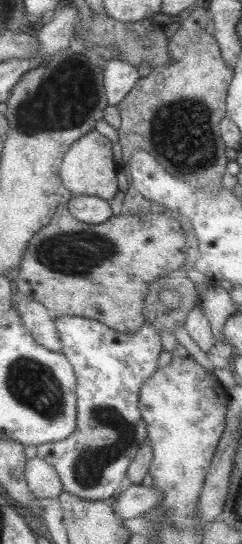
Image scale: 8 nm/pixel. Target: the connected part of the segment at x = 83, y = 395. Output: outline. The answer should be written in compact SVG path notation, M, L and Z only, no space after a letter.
M82 316L56 317L55 326L62 344L60 353L66 357L75 374L75 428L58 442L39 444L35 456L54 467L64 491L91 500L114 497L129 462L146 442L146 427L138 410L138 396L142 382L158 369L158 357L163 350L159 334L150 323L143 324L136 333L120 333L98 320Z

